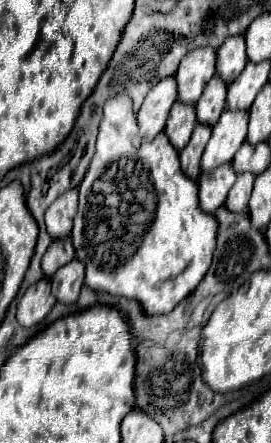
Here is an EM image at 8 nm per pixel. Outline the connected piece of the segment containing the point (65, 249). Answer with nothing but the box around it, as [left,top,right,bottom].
[41,238,75,278]

